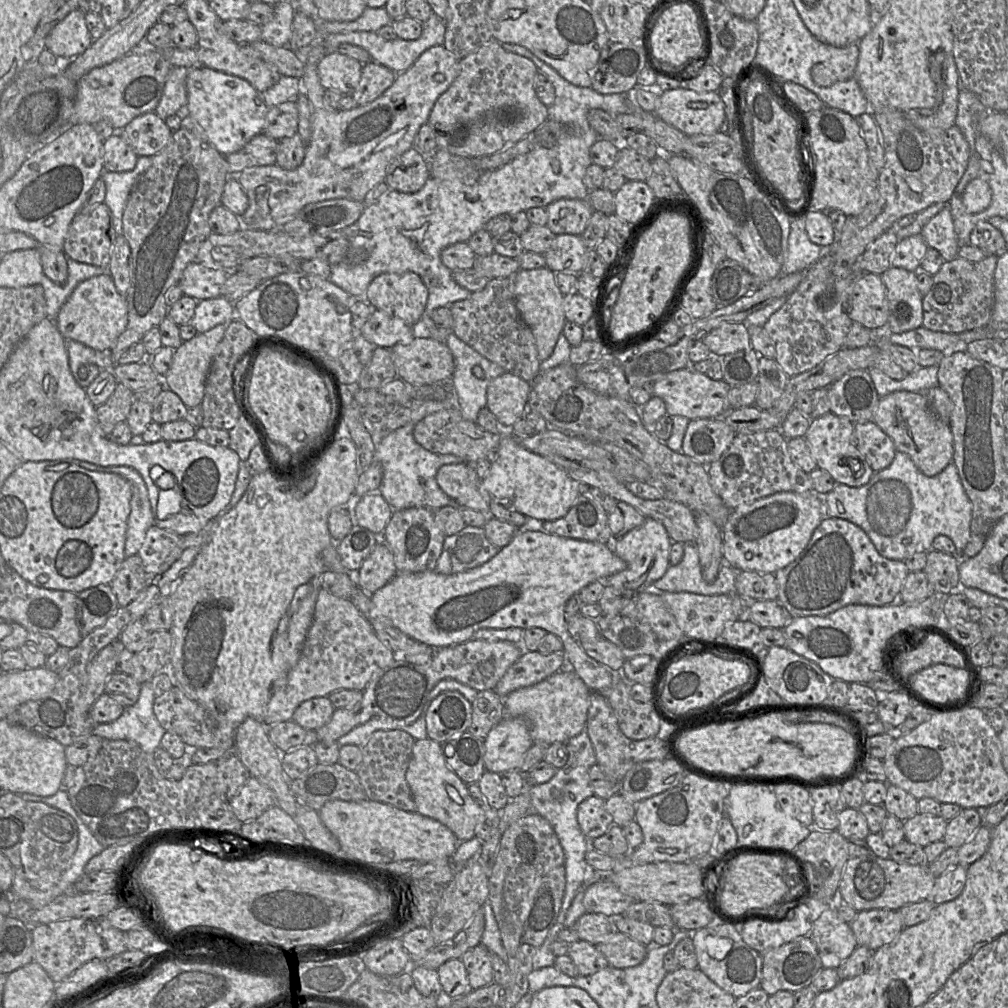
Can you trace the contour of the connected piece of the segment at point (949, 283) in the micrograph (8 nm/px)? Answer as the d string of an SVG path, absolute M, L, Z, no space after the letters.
M997 255L978 262L955 258L944 262L933 276L932 286L922 299L925 328L943 333L962 333L987 326L991 322L994 306L994 273Z

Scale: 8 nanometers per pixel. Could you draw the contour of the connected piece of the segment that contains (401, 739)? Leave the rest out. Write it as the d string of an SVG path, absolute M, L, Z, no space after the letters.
M403 730L375 731L362 747L362 762L355 771L369 800L390 804L407 812L416 812L416 805L406 780L415 739Z

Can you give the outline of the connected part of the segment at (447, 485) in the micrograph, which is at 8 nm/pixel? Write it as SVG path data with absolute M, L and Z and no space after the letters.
M466 463L443 465L435 476L441 490L454 500L457 507L466 507L490 516L489 504L479 492L481 481L473 465Z

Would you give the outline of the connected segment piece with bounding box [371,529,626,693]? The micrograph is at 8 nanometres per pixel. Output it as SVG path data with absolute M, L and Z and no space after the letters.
M519 529L508 545L499 549L498 553L494 557L492 557L490 560L476 568L450 575L444 575L436 572L435 570L418 573L397 573L397 575L393 577L385 586L371 594L371 601L376 610L379 612L379 614L383 618L387 619L392 626L400 630L408 637L421 643L427 644L434 649L439 649L440 647L447 647L466 642L472 639L473 634L476 631L484 628L506 629L510 627L517 627L523 630L531 627L542 628L547 633L552 633L558 636L563 643L564 667L562 670L572 670L580 679L583 680L583 682L591 690L591 692L605 693L612 686L611 671L613 669L605 667L598 661L589 657L581 647L580 643L573 639L573 637L568 632L566 626L565 605L572 595L579 593L581 589L583 589L590 583L594 581L604 581L609 576L621 572L625 568L625 561L613 552L612 543L611 545L607 545L598 542L589 542L561 537L555 534L550 534L546 531L532 531Z

